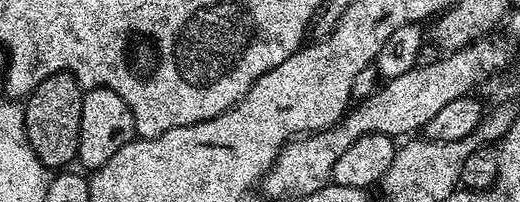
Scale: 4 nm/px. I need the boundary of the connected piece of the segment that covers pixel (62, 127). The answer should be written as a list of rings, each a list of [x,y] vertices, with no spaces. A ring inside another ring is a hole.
[[[51,73],[28,96],[24,104],[27,138],[34,153],[49,169],[68,166],[65,164],[78,156],[83,95],[82,86],[71,73]]]

